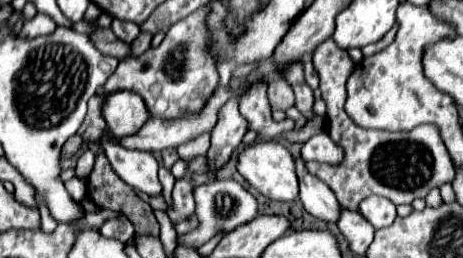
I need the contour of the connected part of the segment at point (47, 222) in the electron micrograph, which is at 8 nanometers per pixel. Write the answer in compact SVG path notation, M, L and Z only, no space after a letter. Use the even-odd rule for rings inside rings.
M42 198L39 200L39 211L41 216L41 228L44 232L53 232L53 230L57 227L57 223L54 221L52 216L49 214L49 210L46 207Z

